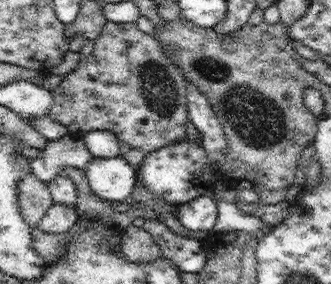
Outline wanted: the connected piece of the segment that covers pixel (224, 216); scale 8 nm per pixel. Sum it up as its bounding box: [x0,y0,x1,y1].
[212,199,266,234]

